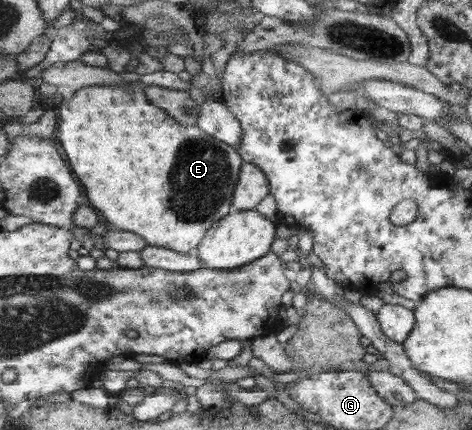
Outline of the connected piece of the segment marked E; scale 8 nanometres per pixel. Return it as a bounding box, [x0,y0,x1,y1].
[57,86,245,253]

